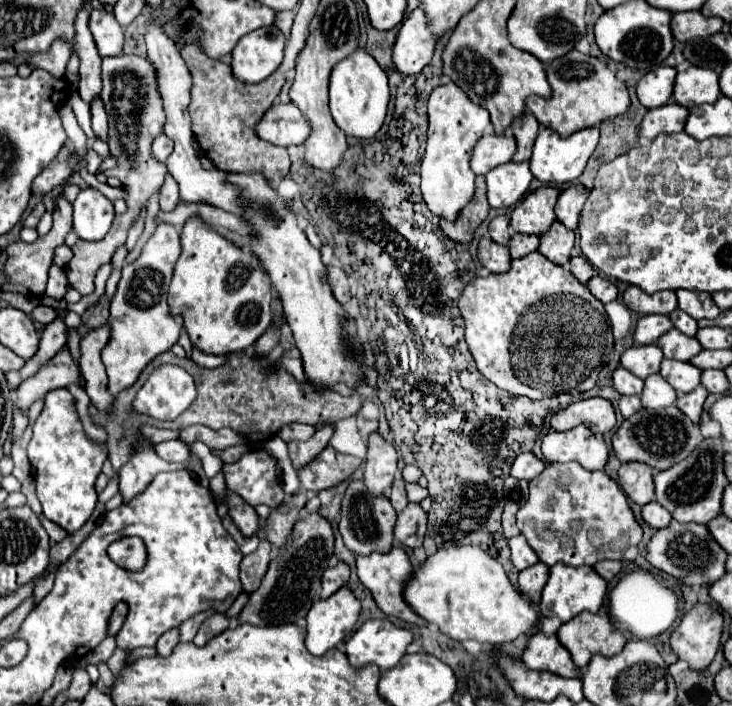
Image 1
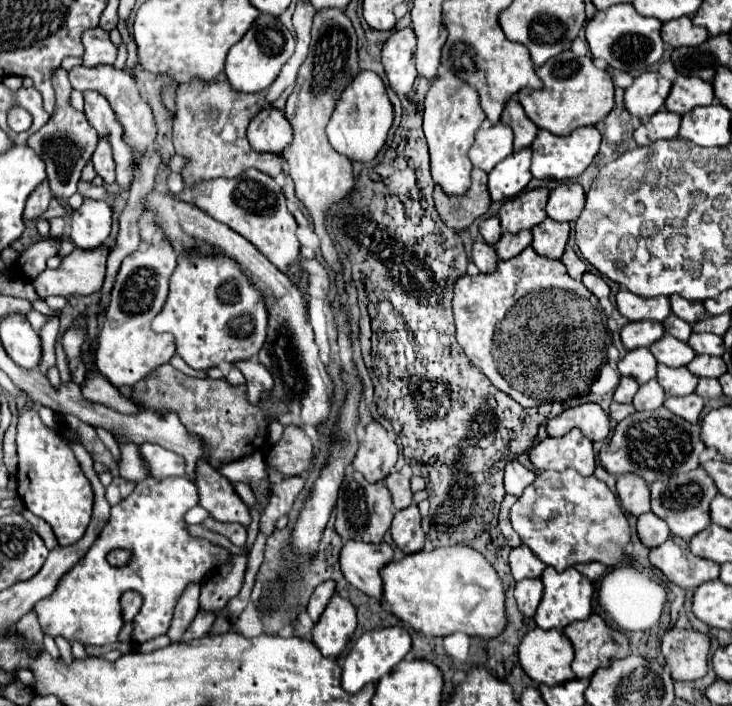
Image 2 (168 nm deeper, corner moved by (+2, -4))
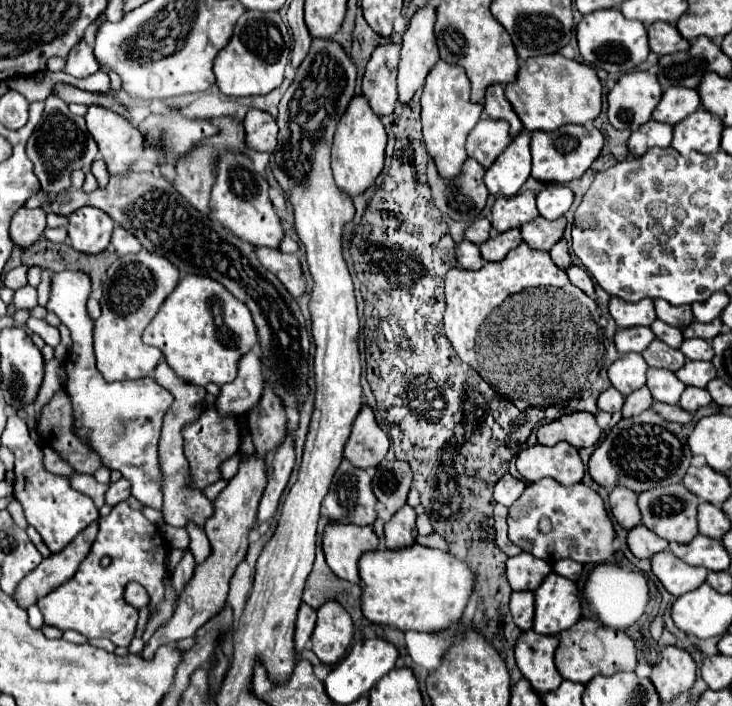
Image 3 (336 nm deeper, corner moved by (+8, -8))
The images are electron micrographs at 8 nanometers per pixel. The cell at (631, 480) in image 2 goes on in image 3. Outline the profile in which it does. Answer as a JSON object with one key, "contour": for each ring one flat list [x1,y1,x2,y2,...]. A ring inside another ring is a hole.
{"contour":[[617,485,609,495,609,503,611,503,613,519,623,529,629,531,641,523,641,513,637,509,637,495,631,489]]}

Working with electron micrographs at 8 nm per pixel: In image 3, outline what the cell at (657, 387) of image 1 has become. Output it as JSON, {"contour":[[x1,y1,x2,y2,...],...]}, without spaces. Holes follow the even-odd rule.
{"contour":[[641,387,635,393,631,393,631,395,625,397,625,405,623,405,621,413,623,413,623,417,641,415,643,411,647,411,651,407,651,403,653,403,653,397,651,397,649,389,647,387]]}

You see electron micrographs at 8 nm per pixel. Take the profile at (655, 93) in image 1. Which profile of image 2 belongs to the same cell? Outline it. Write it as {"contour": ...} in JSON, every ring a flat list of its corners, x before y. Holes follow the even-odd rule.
{"contour":[[641,73,633,85,625,89,625,107,631,115,643,119,663,109,665,99,671,91,671,81,661,73]]}

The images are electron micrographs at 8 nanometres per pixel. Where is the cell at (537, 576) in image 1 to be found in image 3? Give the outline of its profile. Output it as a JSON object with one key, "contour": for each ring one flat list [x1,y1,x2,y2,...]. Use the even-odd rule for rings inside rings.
{"contour":[[515,591,511,595,511,615,515,619,515,625,521,631,529,631,533,627,533,615,535,615,535,597,531,591]]}

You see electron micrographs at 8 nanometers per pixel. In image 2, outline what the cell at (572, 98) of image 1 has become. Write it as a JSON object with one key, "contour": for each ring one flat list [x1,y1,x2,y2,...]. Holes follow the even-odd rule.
{"contour":[[573,51,549,59,537,67,537,75,543,81,543,89,521,89,517,93,527,117,539,127,557,135,569,135,573,129,599,123,613,109,613,81,607,71,597,69,591,59,575,57]]}

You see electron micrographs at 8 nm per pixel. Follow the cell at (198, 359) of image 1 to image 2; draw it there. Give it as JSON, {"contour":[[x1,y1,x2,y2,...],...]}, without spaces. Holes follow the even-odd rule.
{"contour":[[239,361,234,364,245,375,247,383,251,383,251,395,249,401,257,403,261,399,261,393,274,387,274,379,267,368,259,365,259,361]]}

